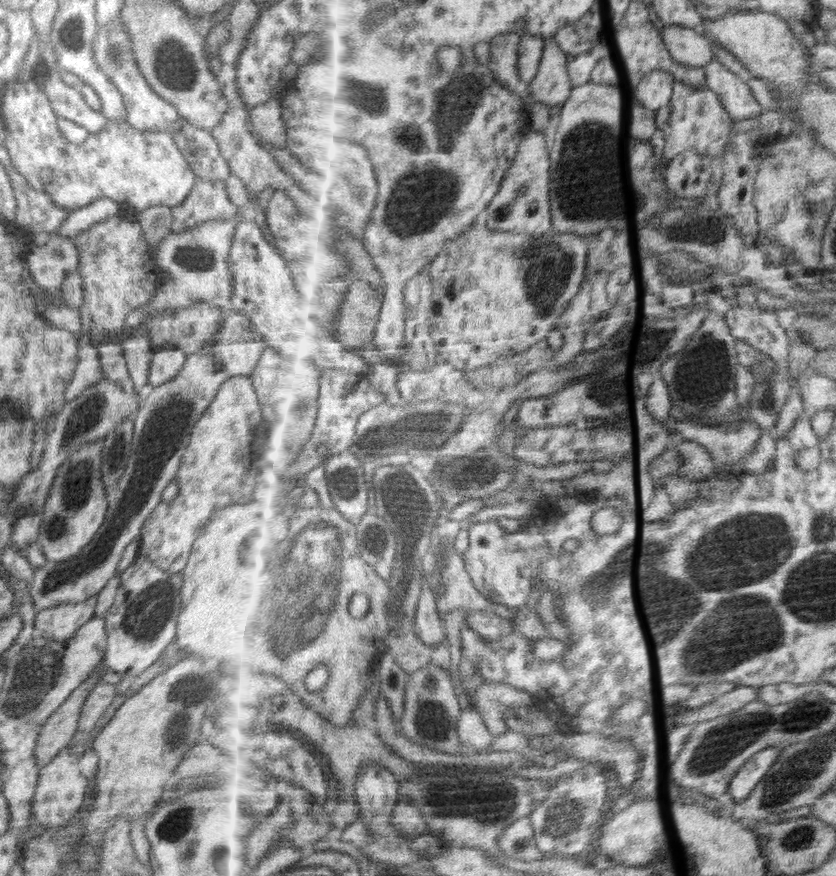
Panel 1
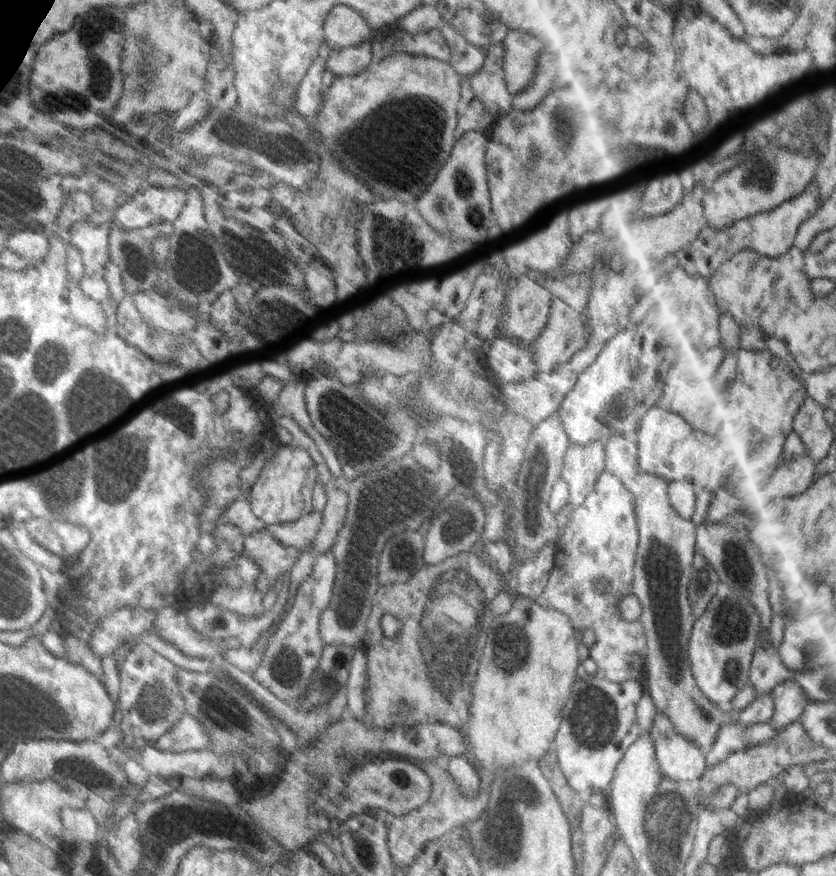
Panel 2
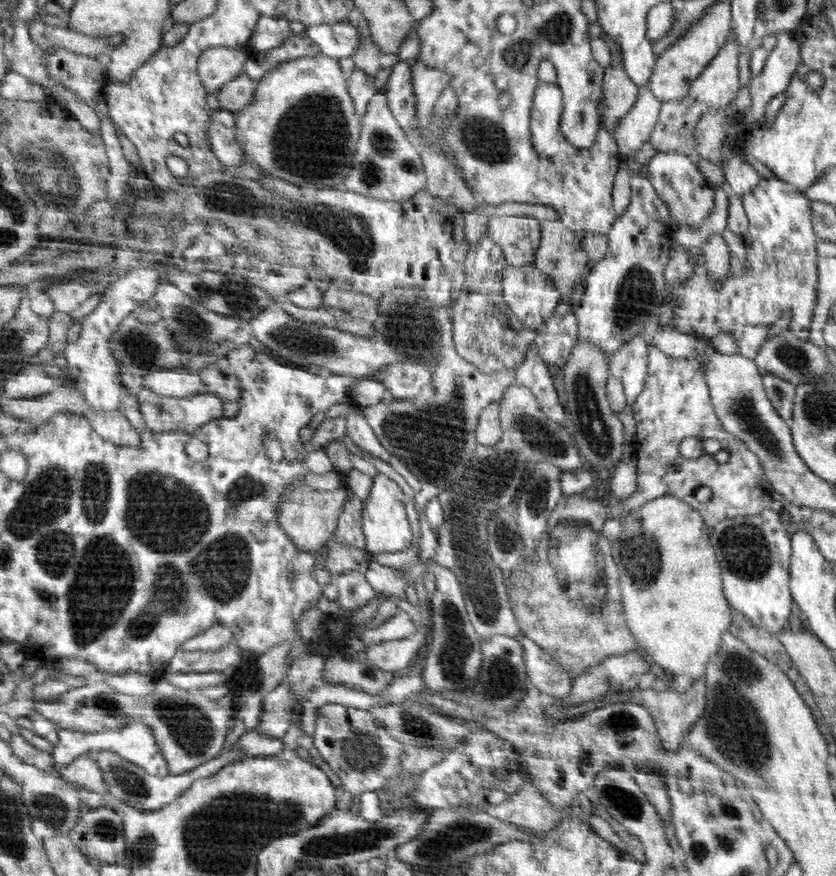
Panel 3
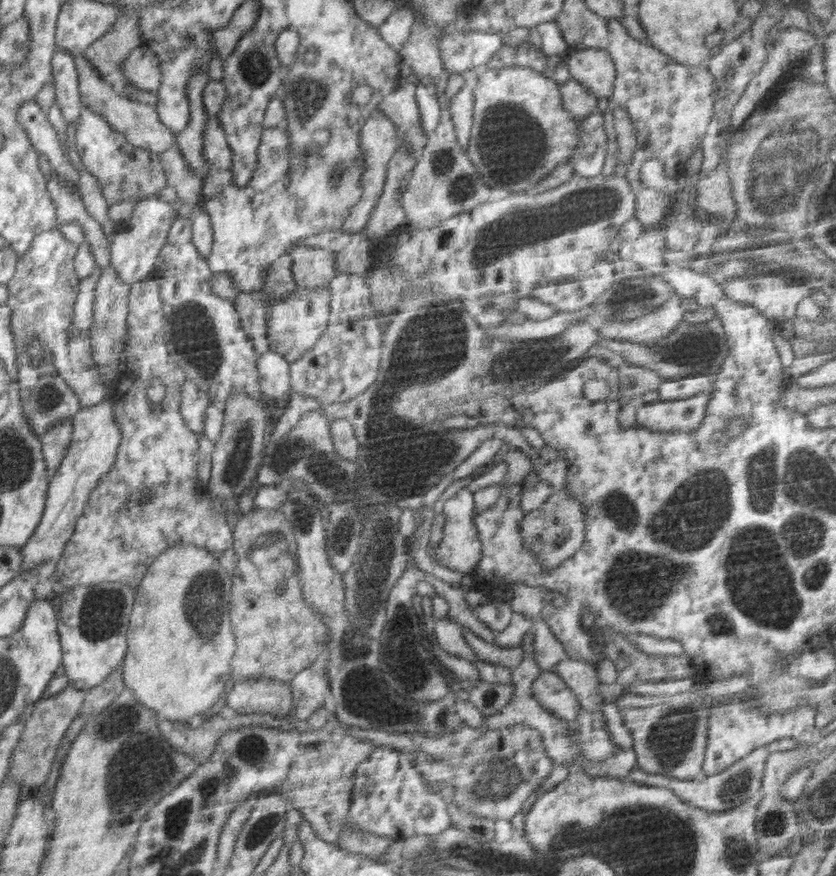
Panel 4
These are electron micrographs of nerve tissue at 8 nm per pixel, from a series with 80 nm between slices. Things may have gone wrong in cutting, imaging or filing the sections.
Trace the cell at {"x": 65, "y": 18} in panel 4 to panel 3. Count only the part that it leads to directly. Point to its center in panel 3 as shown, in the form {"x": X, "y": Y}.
{"x": 550, "y": 146}

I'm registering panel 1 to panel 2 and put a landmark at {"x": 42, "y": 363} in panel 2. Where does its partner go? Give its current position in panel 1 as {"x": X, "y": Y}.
{"x": 831, "y": 529}

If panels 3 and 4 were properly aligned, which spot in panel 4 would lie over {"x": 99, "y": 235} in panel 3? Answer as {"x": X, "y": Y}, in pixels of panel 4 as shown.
{"x": 738, "y": 240}

